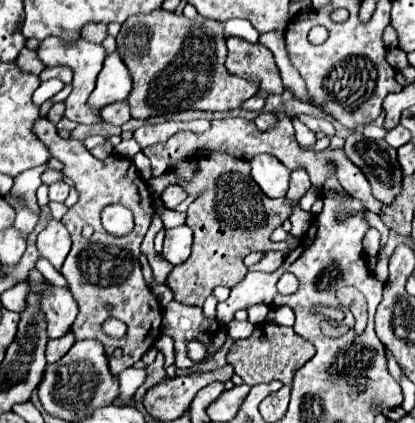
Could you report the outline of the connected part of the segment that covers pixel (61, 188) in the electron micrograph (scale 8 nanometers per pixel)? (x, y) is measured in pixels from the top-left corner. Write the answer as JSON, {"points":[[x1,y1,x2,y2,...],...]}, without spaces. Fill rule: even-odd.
{"points":[[64,180,54,182,54,184,50,186,50,200,54,200,54,202,64,202,66,196,68,196,68,192,70,192,70,186,68,186]]}

